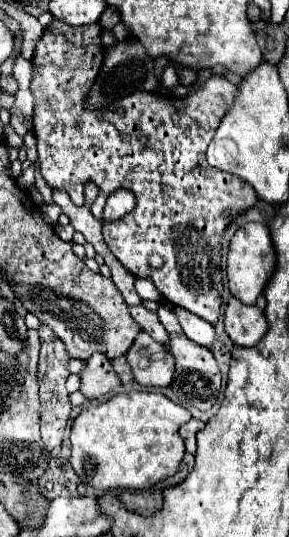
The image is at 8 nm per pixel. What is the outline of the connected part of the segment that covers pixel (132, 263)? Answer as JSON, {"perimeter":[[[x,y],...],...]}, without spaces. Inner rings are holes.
{"perimeter":[[[53,20],[43,32],[43,38],[37,42],[33,52],[31,94],[35,99],[33,132],[39,142],[39,172],[51,188],[65,190],[75,206],[85,204],[83,184],[93,180],[99,186],[99,200],[91,206],[91,214],[95,218],[101,218],[105,200],[111,192],[119,188],[131,190],[137,196],[135,210],[117,222],[103,224],[103,238],[107,246],[135,278],[151,280],[165,300],[215,324],[219,318],[223,288],[219,266],[223,232],[237,218],[237,214],[257,202],[255,190],[245,180],[209,166],[205,158],[207,146],[213,140],[223,114],[233,104],[237,86],[223,76],[211,76],[203,86],[181,100],[135,92],[109,108],[101,108],[101,112],[91,112],[85,108],[85,98],[99,74],[101,62],[103,46],[99,22],[93,26],[73,28]],[[151,254],[159,254],[163,258],[163,266],[153,268],[149,264]]]}

